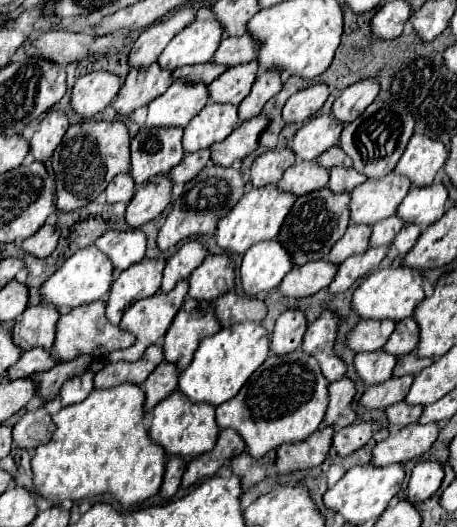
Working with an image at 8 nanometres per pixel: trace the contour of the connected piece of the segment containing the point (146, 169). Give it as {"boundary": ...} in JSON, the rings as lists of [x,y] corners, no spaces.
{"boundary":[[[182,128],[178,130],[144,130],[138,132],[132,142],[130,142],[130,176],[134,178],[136,186],[142,186],[144,182],[148,182],[150,178],[158,176],[158,174],[168,174],[184,156],[182,150]]]}

